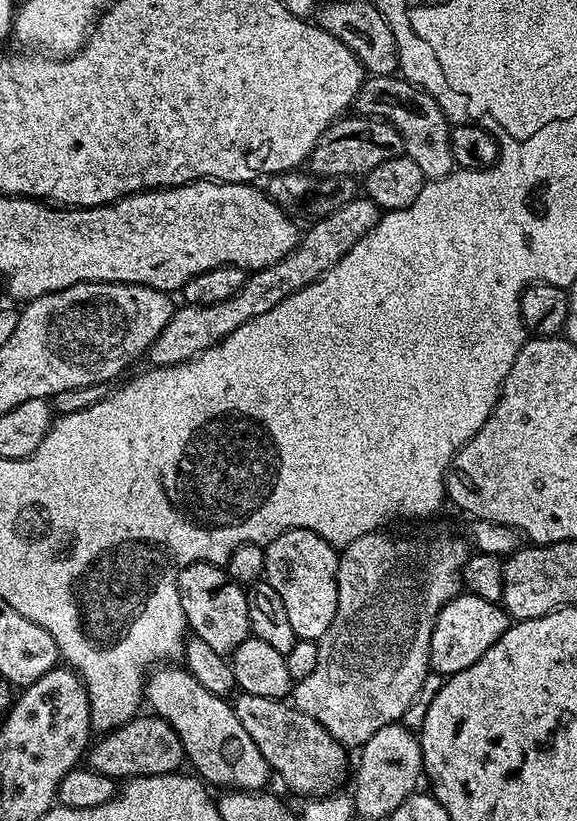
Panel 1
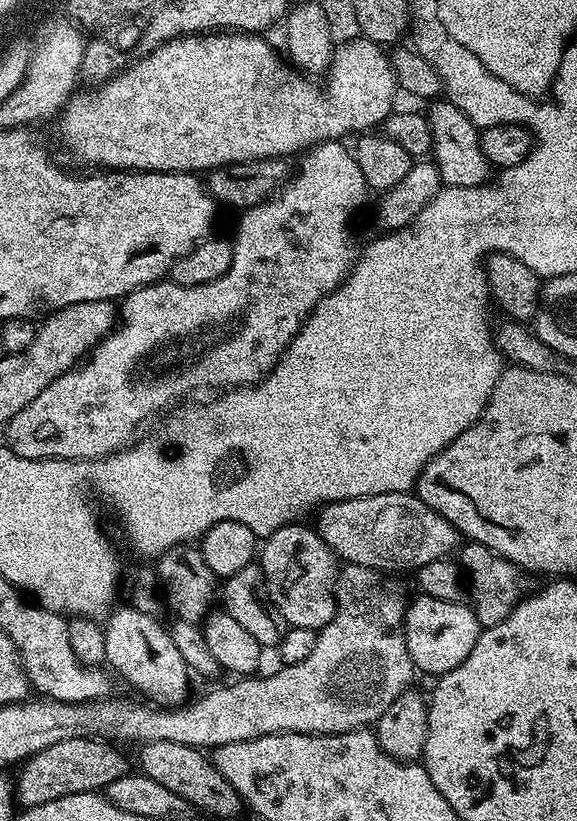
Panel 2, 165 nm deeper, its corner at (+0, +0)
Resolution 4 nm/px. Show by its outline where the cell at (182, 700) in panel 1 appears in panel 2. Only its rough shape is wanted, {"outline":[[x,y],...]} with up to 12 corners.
{"outline":[[113,607],[104,659],[153,705],[183,705],[190,671],[153,613]]}

